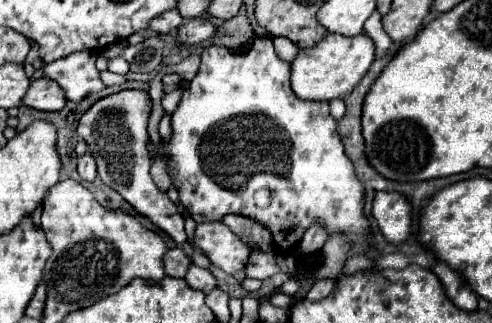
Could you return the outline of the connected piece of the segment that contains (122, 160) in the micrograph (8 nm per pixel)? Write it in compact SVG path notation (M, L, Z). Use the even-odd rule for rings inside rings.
M122 90L116 94L110 94L102 100L98 100L82 118L78 124L78 136L86 140L90 154L96 158L98 164L98 176L102 178L104 184L120 192L120 196L142 216L146 216L154 226L158 226L162 232L166 232L176 244L186 242L186 232L184 232L184 218L178 212L176 204L168 198L166 192L160 192L150 176L150 158L146 150L146 140L148 140L148 116L150 116L150 96L144 90Z

